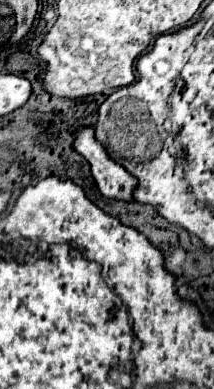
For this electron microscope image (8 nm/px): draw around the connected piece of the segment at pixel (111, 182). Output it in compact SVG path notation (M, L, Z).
M79 126L75 130L73 148L89 162L93 180L103 196L117 200L133 200L133 188L137 180L121 164L109 158L105 148L95 140L93 128Z

